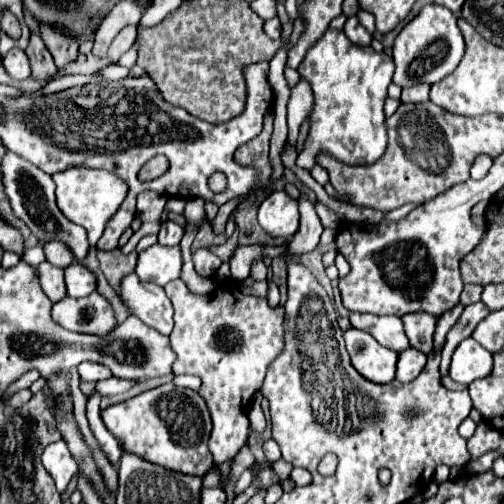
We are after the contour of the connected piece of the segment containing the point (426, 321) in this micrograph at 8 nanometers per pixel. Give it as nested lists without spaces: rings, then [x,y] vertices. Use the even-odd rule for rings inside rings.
[[[409,313],[409,315],[403,315],[401,317],[403,325],[405,325],[405,333],[407,333],[407,339],[413,345],[419,345],[419,343],[427,343],[431,339],[431,347],[433,347],[433,329],[435,329],[435,323],[437,319],[429,313]]]

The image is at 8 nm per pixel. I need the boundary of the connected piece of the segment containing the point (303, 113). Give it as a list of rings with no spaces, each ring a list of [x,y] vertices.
[[[301,77],[297,85],[291,87],[291,97],[287,103],[287,125],[289,125],[289,135],[287,135],[287,147],[293,147],[297,141],[297,133],[301,123],[309,117],[309,109],[313,107],[313,93],[309,83]]]

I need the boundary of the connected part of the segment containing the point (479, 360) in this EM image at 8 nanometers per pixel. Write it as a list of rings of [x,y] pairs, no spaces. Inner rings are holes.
[[[465,339],[453,351],[451,365],[449,365],[449,377],[457,383],[469,385],[475,379],[487,377],[491,369],[493,369],[493,355],[481,345],[477,345],[477,341]]]

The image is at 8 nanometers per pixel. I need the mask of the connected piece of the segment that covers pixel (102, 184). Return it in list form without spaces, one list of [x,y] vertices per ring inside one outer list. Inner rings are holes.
[[[73,167],[73,169],[67,169],[67,171],[55,173],[53,181],[57,185],[57,191],[55,191],[57,207],[61,209],[61,213],[69,221],[85,227],[85,231],[89,235],[89,241],[95,247],[99,237],[103,235],[105,223],[119,209],[121,201],[125,199],[125,193],[127,193],[125,181],[121,181],[117,175],[113,175],[109,171],[87,169],[87,167]]]

